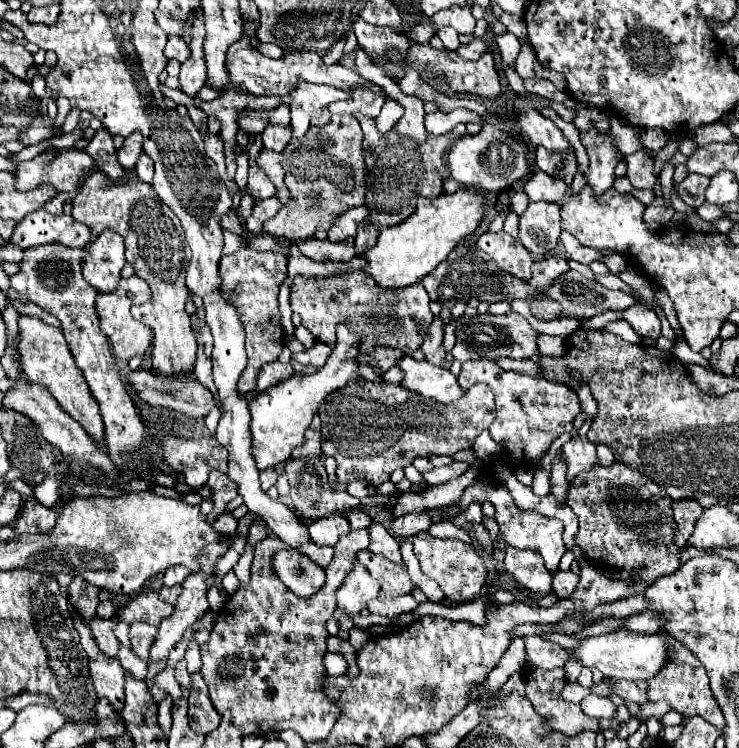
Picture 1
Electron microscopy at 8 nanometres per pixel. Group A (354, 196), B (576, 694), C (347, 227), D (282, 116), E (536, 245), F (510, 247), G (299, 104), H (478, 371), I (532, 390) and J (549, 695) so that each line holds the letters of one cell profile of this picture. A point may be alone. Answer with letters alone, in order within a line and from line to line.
A
B
C
D
E
F
G
H I
J

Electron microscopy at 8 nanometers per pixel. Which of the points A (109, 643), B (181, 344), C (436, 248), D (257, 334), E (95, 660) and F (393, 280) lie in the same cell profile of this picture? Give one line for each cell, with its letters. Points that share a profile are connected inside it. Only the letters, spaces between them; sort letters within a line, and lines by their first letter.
A
B
C F
D
E

